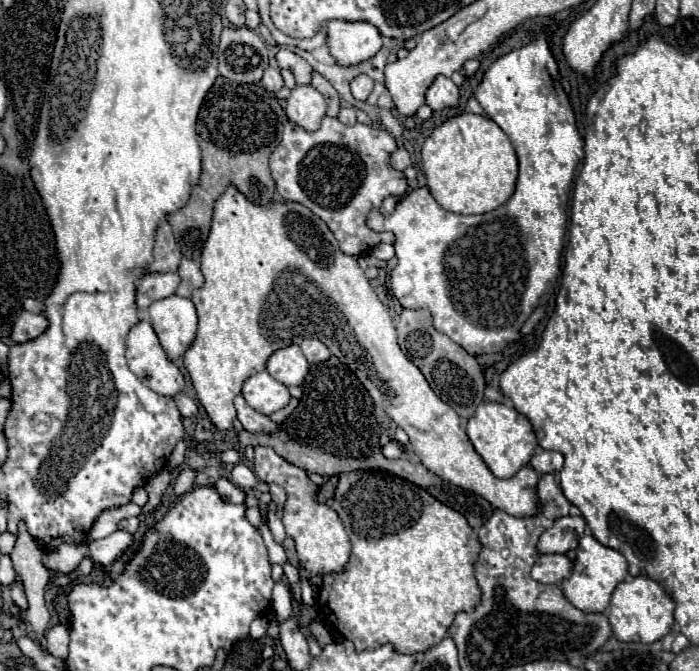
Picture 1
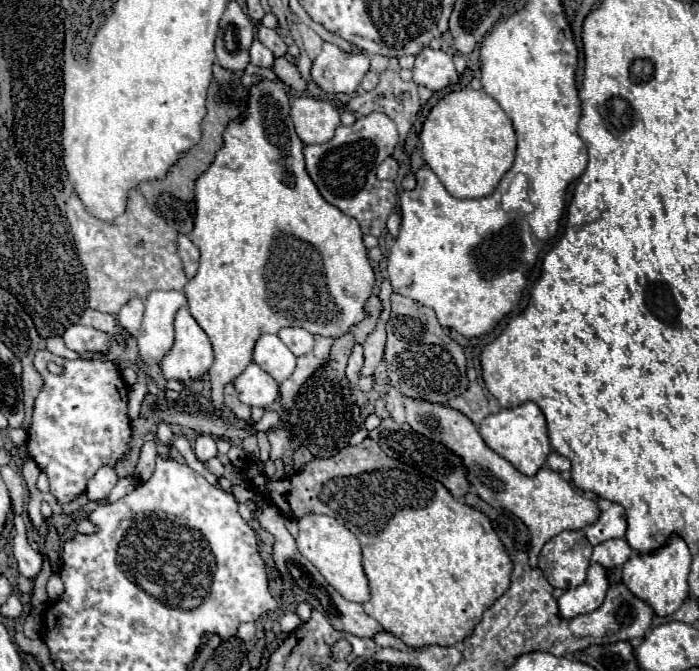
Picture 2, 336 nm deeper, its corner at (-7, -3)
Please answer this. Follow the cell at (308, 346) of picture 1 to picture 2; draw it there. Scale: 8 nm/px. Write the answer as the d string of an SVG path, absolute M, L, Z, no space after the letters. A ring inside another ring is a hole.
M283 328L277 336L295 356L305 356L313 350L313 336L303 328Z

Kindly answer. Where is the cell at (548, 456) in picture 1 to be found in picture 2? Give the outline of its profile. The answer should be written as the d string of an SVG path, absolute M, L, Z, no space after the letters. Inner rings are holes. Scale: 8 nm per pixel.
M551 452L549 454L549 458L547 458L547 466L551 468L551 470L555 470L555 472L567 472L569 468L571 468L571 462L565 458L565 456L561 456L561 454L557 454L557 452Z

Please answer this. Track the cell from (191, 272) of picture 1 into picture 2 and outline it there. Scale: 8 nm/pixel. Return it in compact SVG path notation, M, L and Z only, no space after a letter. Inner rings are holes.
M179 236L179 254L183 260L183 270L185 270L187 278L191 280L199 268L199 250L187 236Z

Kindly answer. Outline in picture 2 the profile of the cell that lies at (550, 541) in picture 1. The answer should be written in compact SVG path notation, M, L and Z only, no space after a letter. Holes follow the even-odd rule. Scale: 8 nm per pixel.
M611 504L611 508L601 512L593 524L583 528L583 534L591 546L597 546L611 538L623 538L625 530L627 530L625 510L619 504Z

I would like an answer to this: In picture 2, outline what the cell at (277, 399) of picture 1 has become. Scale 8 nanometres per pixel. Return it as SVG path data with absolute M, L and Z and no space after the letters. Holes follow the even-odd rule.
M251 362L245 372L235 378L235 390L243 404L247 406L271 406L279 396L279 382L273 380L263 368L259 368L255 362Z

